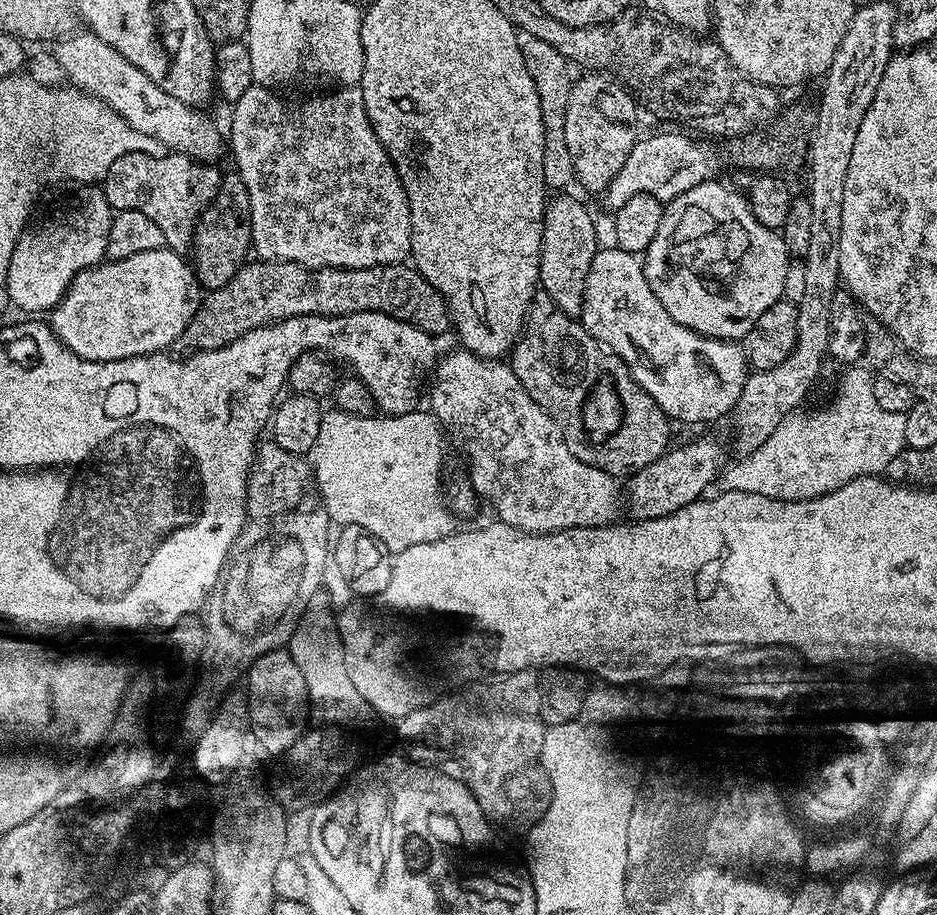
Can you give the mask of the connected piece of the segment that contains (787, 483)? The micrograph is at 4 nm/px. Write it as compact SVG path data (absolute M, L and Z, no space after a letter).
M848 366L843 369L844 377L840 380L840 389L836 392L836 397L829 402L825 408L816 408L813 412L808 412L803 416L800 410L792 412L791 415L785 417L776 430L767 438L766 442L762 443L755 450L754 459L756 459L756 468L752 468L751 459L740 458L737 464L729 463L723 469L722 480L725 484L722 485L723 491L726 492L745 492L746 494L762 494L771 500L817 500L819 496L825 496L827 492L838 490L842 486L846 486L846 482L850 482L854 478L862 478L863 476L880 476L890 466L890 461L901 450L906 447L906 418L903 412L891 412L890 410L882 410L882 406L878 406L878 402L874 402L874 386L872 385L874 376L867 367L864 366Z

